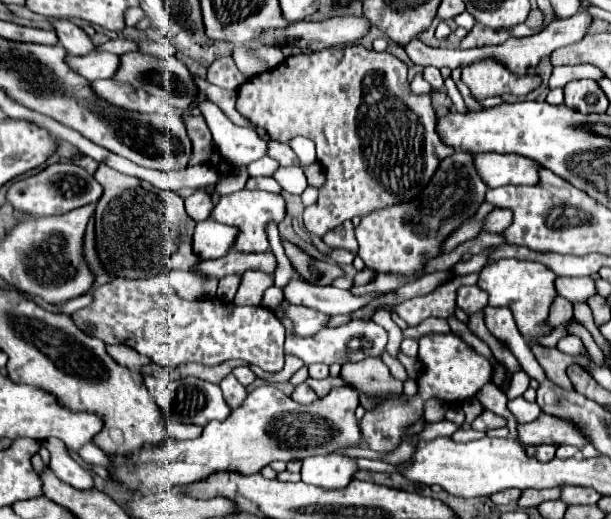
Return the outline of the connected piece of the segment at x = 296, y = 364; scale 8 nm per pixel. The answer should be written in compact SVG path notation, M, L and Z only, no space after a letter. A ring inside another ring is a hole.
M292 355L285 356L285 365L282 371L279 373L268 373L263 371L260 367L256 365L250 365L250 369L255 373L255 375L261 379L268 381L269 383L276 382L286 382L304 366L304 362Z

